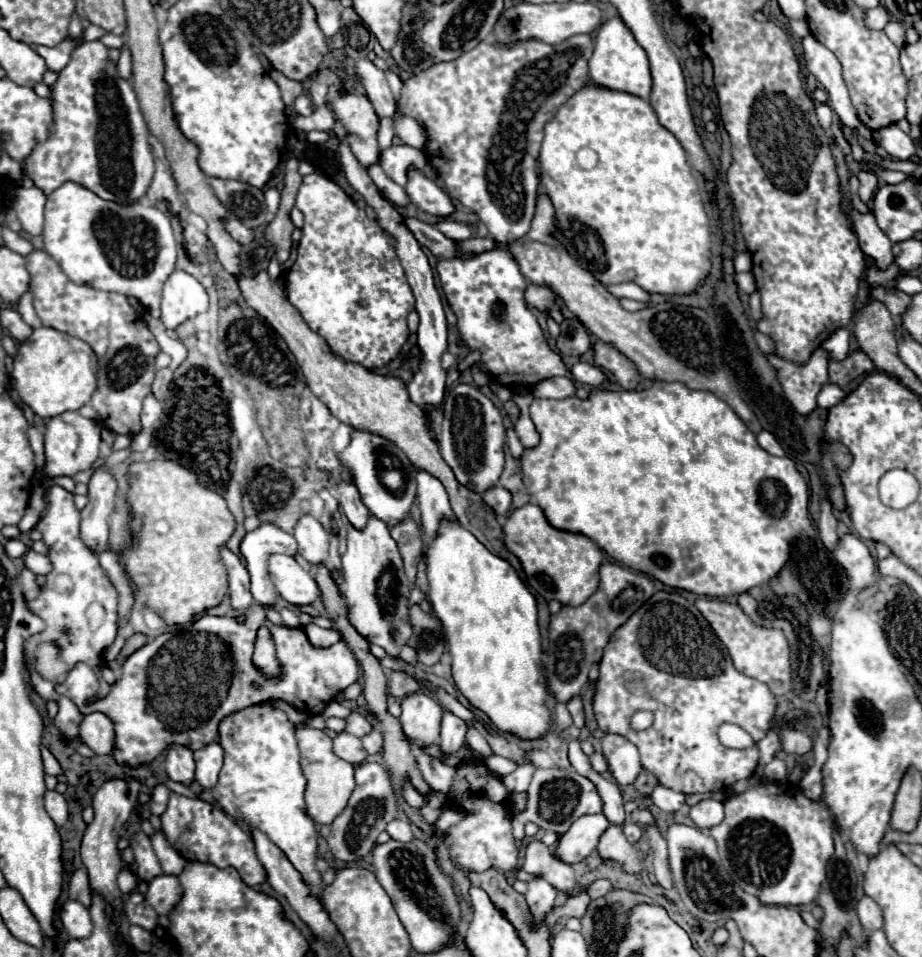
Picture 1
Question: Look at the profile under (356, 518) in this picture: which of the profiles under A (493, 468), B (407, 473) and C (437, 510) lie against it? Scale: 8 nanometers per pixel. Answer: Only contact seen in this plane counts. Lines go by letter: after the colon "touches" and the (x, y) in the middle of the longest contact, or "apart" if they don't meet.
A: apart
B: touches (359, 494)
C: apart

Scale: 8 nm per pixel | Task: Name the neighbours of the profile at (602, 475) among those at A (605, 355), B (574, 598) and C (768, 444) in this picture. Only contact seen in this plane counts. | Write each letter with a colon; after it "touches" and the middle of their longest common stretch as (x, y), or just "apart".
A: touches (626, 389)
B: touches (568, 531)
C: touches (765, 449)

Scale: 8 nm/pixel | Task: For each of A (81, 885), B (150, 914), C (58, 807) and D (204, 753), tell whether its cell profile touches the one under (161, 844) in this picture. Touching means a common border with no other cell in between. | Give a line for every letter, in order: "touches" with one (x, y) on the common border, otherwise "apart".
A: apart
B: apart
C: apart
D: apart

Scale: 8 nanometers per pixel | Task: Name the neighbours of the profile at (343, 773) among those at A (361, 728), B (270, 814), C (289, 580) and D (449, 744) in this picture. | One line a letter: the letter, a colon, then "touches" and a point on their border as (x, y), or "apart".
A: apart
B: touches (304, 776)
C: apart
D: apart

